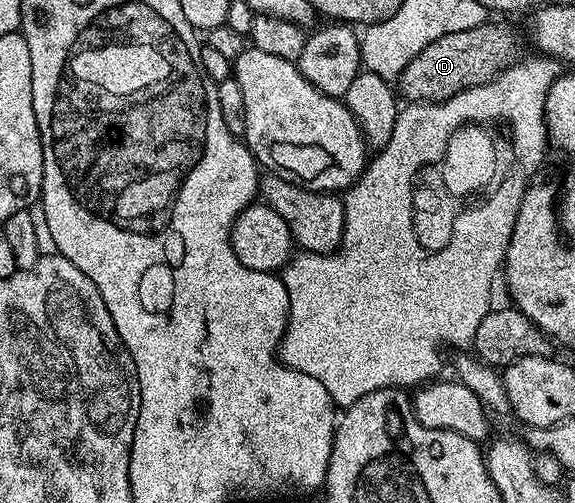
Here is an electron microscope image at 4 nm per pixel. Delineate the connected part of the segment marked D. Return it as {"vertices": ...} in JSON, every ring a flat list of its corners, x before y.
{"vertices":[[489,19,478,27,454,31,450,35,442,35,442,39,434,39,430,47,420,51,400,72,399,96,408,103,445,101,470,87,493,81,502,70,517,64,521,60,520,37,514,26,504,22,507,20,496,20,500,21]]}

